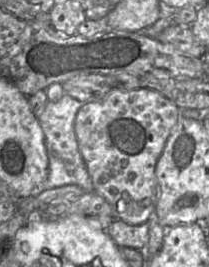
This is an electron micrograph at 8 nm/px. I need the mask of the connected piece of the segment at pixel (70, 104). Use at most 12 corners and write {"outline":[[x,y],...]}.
{"outline":[[48,88],[37,116],[49,161],[42,189],[93,192],[75,118],[83,103]]}

